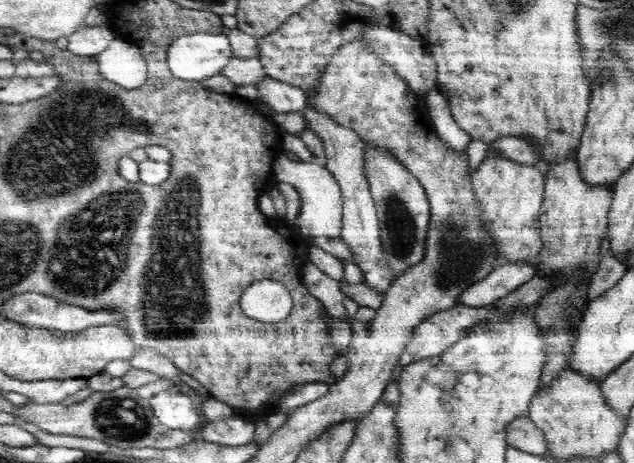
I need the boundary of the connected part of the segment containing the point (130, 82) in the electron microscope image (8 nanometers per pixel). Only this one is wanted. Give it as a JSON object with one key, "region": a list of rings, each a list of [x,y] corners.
{"region":[[[116,37],[95,57],[99,76],[105,81],[127,90],[134,90],[147,82],[146,60],[139,46],[130,40]]]}

